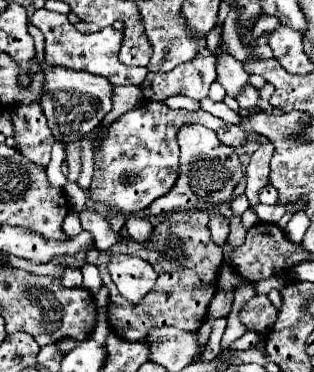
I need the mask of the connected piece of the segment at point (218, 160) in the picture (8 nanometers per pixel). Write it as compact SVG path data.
M183 126L179 130L179 148L181 148L181 172L175 188L171 188L169 194L155 200L147 210L155 216L175 212L175 210L207 210L207 206L219 206L223 202L231 202L233 188L243 178L241 162L235 150L229 146L223 146L213 130L207 130L203 126Z

